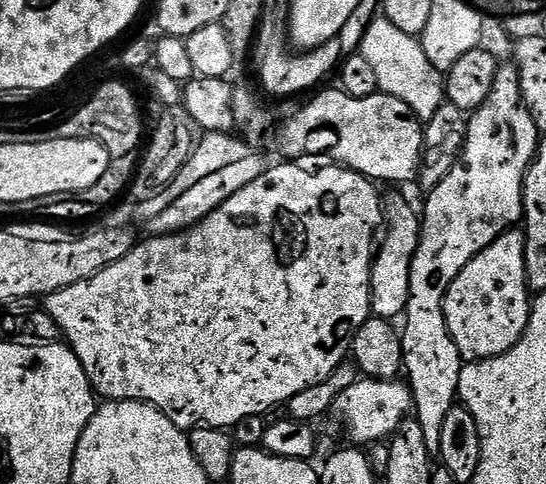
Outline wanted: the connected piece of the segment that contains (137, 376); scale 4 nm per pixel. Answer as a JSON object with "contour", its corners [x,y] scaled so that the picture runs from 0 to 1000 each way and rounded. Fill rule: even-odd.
{"contour":[[[520,339],[527,343],[498,343],[493,341],[482,360],[474,360],[463,376],[451,380],[440,393],[429,393],[425,401],[403,426],[383,432],[381,442],[359,467],[348,469],[346,475],[326,475],[310,479],[300,486],[266,490],[266,500],[244,506],[242,519],[231,529],[223,529],[223,537],[216,537],[209,545],[201,545],[194,556],[178,562],[170,574],[150,579],[143,587],[128,587],[128,595],[114,595],[106,603],[86,610],[79,618],[79,638],[88,643],[92,653],[99,653],[99,661],[106,669],[115,705],[132,717],[134,727],[143,736],[143,744],[154,754],[158,777],[165,785],[170,806],[185,824],[203,826],[207,831],[266,831],[269,839],[286,839],[319,874],[328,888],[350,893],[363,880],[392,880],[397,884],[427,884],[438,876],[445,864],[469,864],[474,855],[484,855],[489,847],[498,847],[504,839],[518,841],[538,818],[546,818],[546,810],[553,810],[553,802],[568,802],[577,789],[597,785],[614,764],[628,752],[630,746],[645,729],[645,705],[656,686],[656,678],[663,678],[663,669],[670,669],[670,661],[683,655],[681,645],[681,537],[685,531],[685,510],[692,500],[692,483],[689,492],[689,473],[701,469],[707,459],[707,417],[700,407],[696,411],[698,386],[681,370],[663,364],[652,351],[641,351],[634,343],[621,339],[599,339],[577,360],[571,351],[555,351],[549,339]]]}

